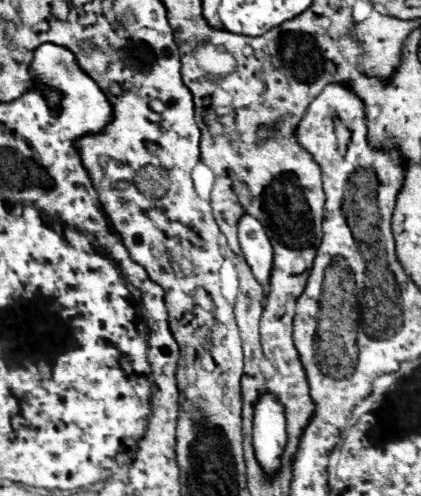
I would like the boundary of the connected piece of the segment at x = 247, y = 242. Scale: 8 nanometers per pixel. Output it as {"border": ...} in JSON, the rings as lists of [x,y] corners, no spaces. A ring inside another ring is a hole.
{"border":[[[244,214],[238,220],[238,240],[256,280],[260,284],[268,284],[268,274],[272,270],[272,246],[264,226],[250,214]]]}

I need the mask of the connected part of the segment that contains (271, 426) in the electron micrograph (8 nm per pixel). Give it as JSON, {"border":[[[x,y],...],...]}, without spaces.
{"border":[[[270,392],[258,396],[254,404],[254,450],[266,474],[280,470],[280,454],[286,446],[284,406]]]}

